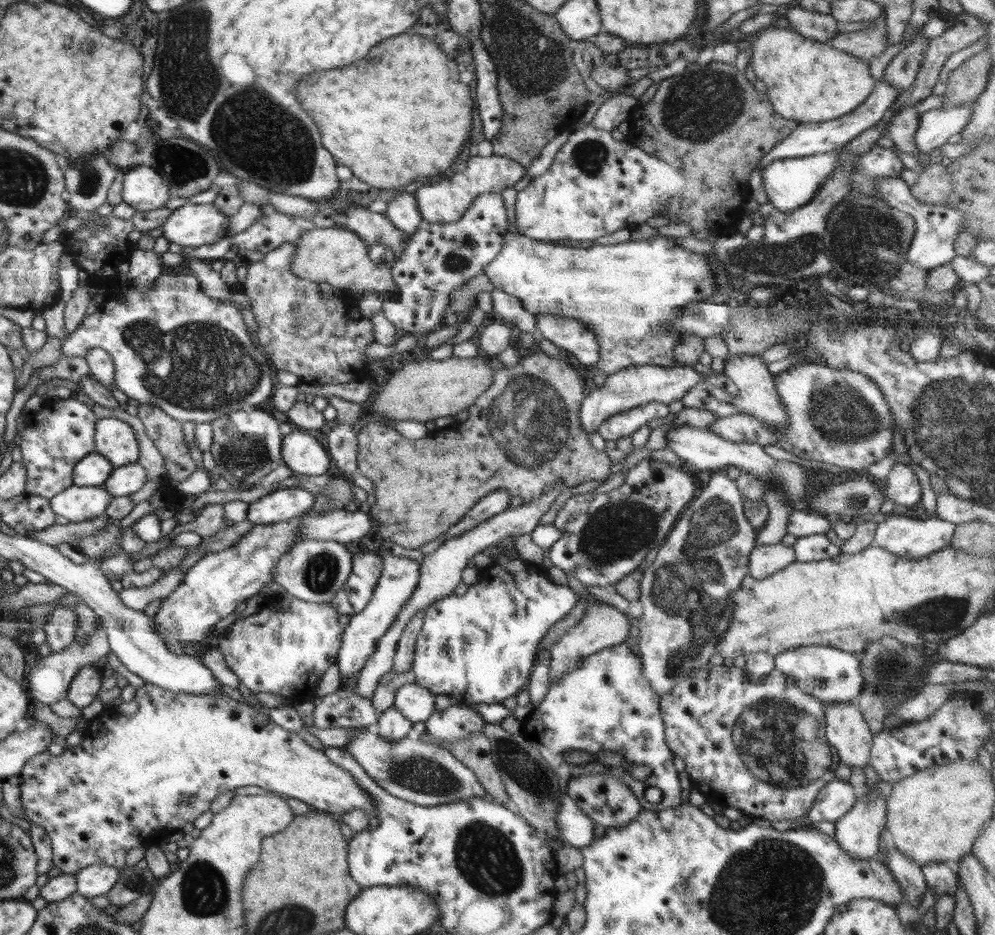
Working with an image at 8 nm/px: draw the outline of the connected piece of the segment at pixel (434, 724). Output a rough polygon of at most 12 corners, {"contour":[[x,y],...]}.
{"contour":[[462,702],[424,722],[432,743],[450,746],[488,723]]}

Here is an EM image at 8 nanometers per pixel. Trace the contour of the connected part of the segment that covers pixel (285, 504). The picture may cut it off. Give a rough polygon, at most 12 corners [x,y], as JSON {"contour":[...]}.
{"contour":[[302,486],[274,490],[249,503],[255,525],[292,520],[311,510]]}

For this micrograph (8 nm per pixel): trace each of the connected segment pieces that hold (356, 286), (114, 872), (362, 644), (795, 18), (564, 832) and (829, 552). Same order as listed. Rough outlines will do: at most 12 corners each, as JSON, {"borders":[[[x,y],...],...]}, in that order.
{"borders":[[[344,227],[294,243],[290,273],[341,292],[390,294],[391,268]],[[88,865],[75,874],[76,893],[92,899],[106,894],[119,869]],[[381,557],[368,604],[337,654],[342,681],[364,668],[412,596],[421,564]],[[788,9],[798,34],[828,43],[841,31],[832,15]],[[580,807],[557,810],[561,840],[582,848],[596,839],[595,824]],[[822,533],[797,537],[798,562],[826,560],[841,549]]]}

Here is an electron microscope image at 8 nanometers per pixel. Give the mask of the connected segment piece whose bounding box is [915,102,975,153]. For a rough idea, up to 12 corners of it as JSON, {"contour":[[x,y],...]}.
{"contour":[[975,102],[920,113],[915,143],[930,153],[968,124]]}

